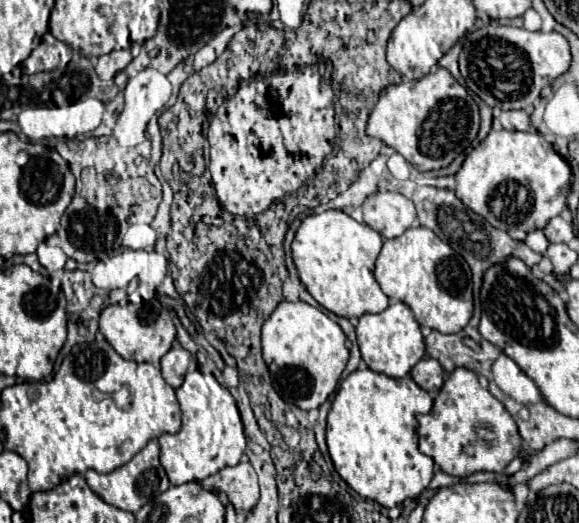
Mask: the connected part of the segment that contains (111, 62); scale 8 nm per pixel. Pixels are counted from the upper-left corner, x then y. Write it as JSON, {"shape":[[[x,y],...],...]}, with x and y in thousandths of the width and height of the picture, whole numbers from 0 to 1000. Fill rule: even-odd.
{"shape":[[[195,96],[181,107],[174,107],[164,122],[164,138],[171,141],[174,153],[195,153],[202,138],[209,138],[223,119],[226,119],[223,96]]]}

